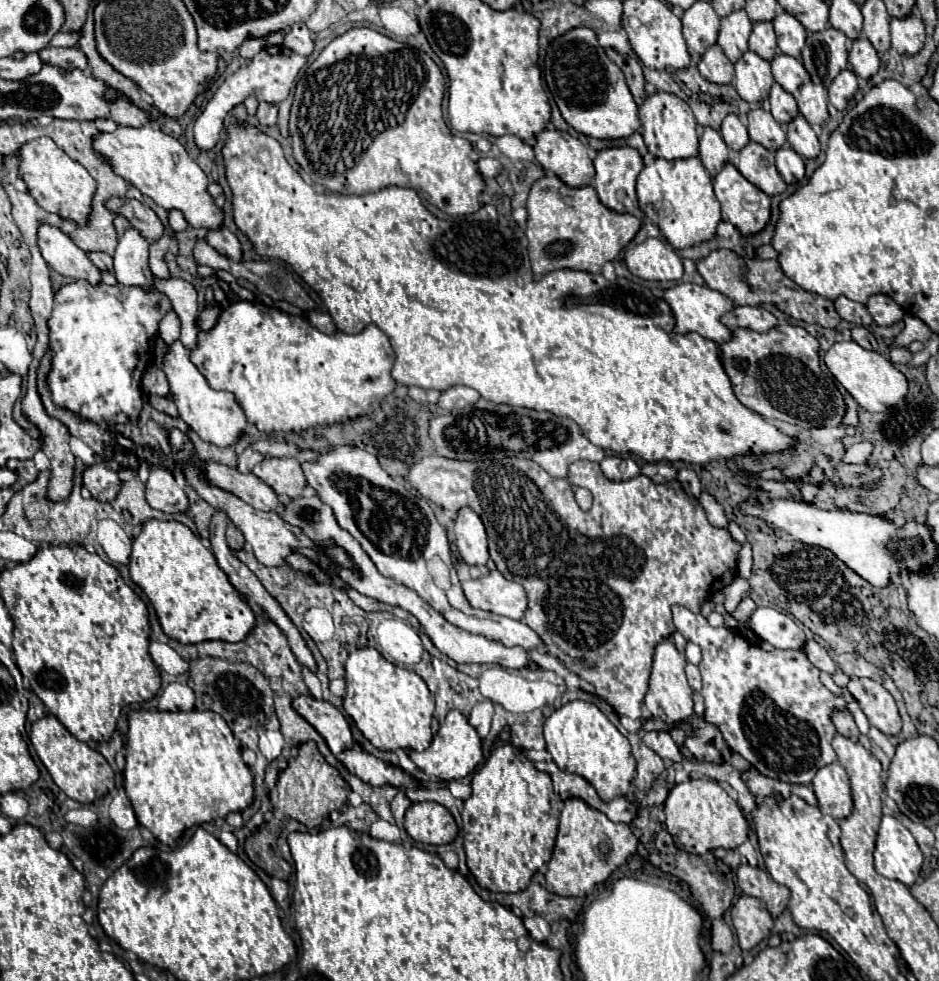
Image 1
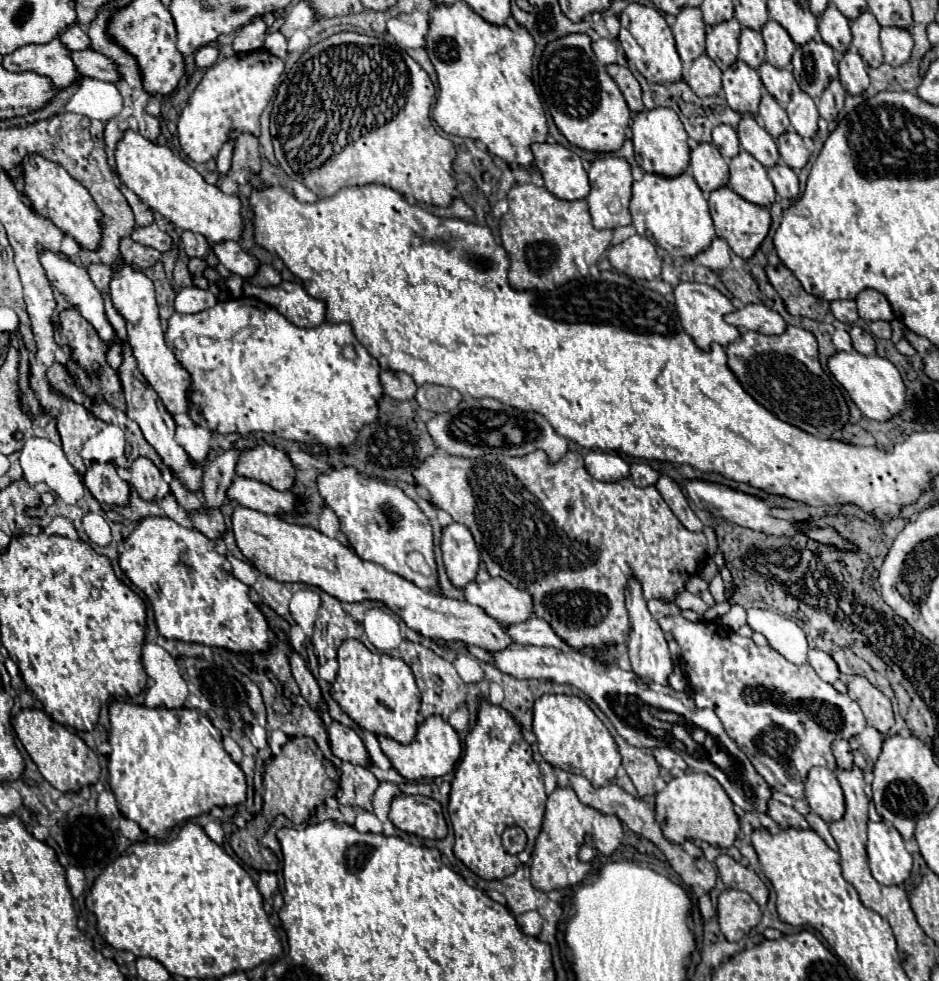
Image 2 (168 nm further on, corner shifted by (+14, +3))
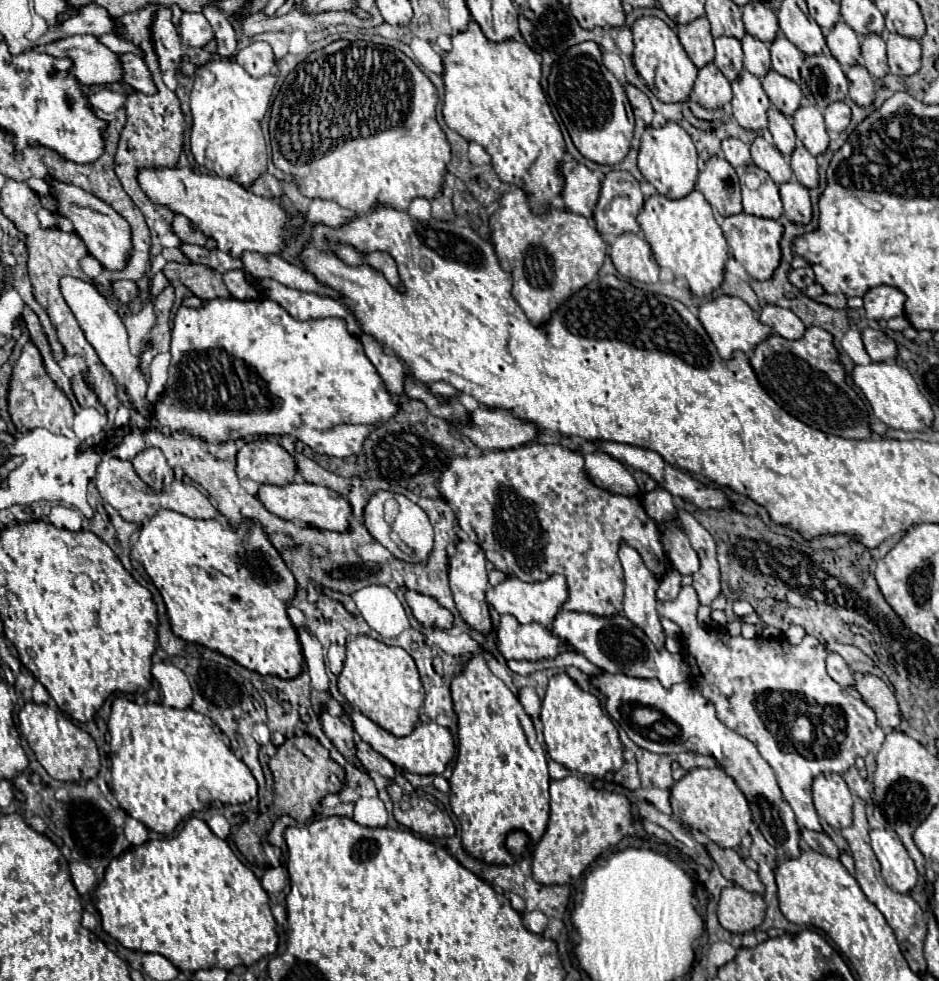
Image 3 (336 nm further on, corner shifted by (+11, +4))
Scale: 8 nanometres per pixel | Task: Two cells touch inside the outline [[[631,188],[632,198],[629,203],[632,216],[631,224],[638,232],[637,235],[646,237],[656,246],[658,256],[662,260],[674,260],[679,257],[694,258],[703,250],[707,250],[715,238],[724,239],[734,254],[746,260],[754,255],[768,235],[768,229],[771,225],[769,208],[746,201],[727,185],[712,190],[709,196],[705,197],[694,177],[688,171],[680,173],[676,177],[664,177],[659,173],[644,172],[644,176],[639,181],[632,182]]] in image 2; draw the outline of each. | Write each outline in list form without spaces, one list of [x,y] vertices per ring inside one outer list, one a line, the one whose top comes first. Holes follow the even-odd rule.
[[[644,172],[639,181],[632,182],[632,198],[629,210],[637,235],[646,237],[656,246],[658,256],[665,259],[694,258],[707,250],[717,238],[707,198],[687,172],[676,177],[664,177],[659,173]]]
[[[727,185],[712,190],[706,198],[717,238],[724,239],[729,249],[744,260],[752,257],[768,235],[771,225],[769,208],[746,201]]]

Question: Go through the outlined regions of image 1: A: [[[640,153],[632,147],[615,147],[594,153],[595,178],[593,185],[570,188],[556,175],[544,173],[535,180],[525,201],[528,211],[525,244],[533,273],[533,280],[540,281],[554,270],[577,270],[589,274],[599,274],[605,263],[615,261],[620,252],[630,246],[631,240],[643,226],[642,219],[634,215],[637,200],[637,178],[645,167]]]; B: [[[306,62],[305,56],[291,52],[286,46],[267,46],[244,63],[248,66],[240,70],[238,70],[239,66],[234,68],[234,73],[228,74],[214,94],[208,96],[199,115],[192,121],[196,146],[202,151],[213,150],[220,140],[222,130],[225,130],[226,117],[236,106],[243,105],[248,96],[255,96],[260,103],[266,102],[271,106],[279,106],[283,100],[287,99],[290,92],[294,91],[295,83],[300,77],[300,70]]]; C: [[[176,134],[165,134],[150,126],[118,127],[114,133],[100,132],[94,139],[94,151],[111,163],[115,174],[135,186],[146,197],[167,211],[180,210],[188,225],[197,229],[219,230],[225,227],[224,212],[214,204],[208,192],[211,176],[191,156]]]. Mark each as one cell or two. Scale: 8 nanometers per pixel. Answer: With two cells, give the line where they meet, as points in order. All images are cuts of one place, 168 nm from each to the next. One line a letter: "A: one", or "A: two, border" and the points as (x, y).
A: two, border (593, 185), (597, 197), (607, 207), (620, 213), (633, 213)
B: one
C: one

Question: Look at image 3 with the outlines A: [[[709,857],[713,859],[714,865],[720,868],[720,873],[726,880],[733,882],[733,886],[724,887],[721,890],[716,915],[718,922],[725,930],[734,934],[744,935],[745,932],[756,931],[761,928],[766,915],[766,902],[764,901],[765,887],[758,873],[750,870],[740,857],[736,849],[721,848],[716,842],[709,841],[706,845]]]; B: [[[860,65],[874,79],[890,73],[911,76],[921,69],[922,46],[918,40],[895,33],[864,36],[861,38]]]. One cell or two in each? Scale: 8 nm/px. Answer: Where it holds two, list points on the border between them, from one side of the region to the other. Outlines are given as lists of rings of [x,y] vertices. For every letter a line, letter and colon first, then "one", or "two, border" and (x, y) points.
A: two, border (734, 885), (738, 884), (748, 891), (758, 892), (763, 895)
B: two, border (885, 36), (885, 53), (890, 72)

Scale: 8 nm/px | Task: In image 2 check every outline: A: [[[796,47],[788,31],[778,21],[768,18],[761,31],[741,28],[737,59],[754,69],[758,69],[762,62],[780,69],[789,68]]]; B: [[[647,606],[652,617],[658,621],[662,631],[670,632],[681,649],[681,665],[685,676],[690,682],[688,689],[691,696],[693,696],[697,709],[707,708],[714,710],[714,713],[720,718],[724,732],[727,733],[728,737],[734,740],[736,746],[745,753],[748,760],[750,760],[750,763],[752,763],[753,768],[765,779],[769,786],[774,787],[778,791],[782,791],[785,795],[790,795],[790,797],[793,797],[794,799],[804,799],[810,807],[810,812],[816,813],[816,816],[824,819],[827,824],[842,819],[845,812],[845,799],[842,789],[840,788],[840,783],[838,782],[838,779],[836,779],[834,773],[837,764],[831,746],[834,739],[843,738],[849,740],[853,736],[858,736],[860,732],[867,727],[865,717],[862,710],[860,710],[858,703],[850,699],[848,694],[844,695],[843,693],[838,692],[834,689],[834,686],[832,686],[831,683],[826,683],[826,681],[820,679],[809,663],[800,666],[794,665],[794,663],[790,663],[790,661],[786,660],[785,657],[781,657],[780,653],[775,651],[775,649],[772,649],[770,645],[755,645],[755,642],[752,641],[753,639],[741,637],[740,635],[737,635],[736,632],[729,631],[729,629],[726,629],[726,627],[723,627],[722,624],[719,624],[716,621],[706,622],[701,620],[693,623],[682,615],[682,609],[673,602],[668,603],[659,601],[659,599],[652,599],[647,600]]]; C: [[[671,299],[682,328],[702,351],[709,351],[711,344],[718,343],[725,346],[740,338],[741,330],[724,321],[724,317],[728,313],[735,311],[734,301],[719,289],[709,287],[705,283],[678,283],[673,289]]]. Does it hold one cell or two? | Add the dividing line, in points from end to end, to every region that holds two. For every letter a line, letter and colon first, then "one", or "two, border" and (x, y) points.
A: two, border (761, 31), (764, 46), (765, 61)
B: two, border (833, 770), (825, 766), (814, 766), (805, 778), (804, 798)
C: one

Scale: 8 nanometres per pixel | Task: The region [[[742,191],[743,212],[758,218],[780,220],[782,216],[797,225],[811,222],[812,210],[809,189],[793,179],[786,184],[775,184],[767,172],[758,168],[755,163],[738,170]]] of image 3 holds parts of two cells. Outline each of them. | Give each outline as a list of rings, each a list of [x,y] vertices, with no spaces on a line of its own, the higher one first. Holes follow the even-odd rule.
[[[755,163],[738,170],[743,212],[758,218],[780,220],[784,215],[778,184]]]
[[[795,179],[778,185],[778,187],[783,203],[784,218],[797,225],[809,224],[812,218],[809,189],[799,184]]]

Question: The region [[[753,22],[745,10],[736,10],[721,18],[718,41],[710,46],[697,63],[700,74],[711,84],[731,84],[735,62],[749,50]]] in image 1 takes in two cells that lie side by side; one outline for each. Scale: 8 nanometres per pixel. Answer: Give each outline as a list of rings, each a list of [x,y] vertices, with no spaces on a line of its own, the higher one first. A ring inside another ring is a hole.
[[[744,9],[721,18],[717,43],[730,62],[737,62],[749,50],[752,29],[753,22]]]
[[[718,43],[710,46],[697,63],[700,74],[711,84],[731,84],[735,76],[735,63],[724,55]]]

